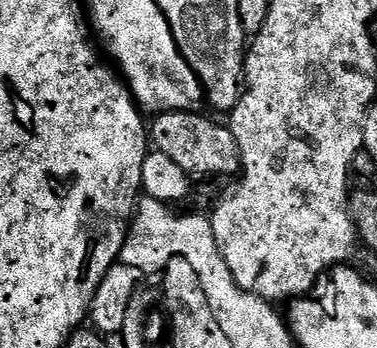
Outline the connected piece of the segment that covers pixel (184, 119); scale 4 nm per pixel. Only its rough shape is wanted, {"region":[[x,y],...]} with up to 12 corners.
{"region":[[198,110],[159,112],[153,151],[191,178],[241,173],[236,138]]}

